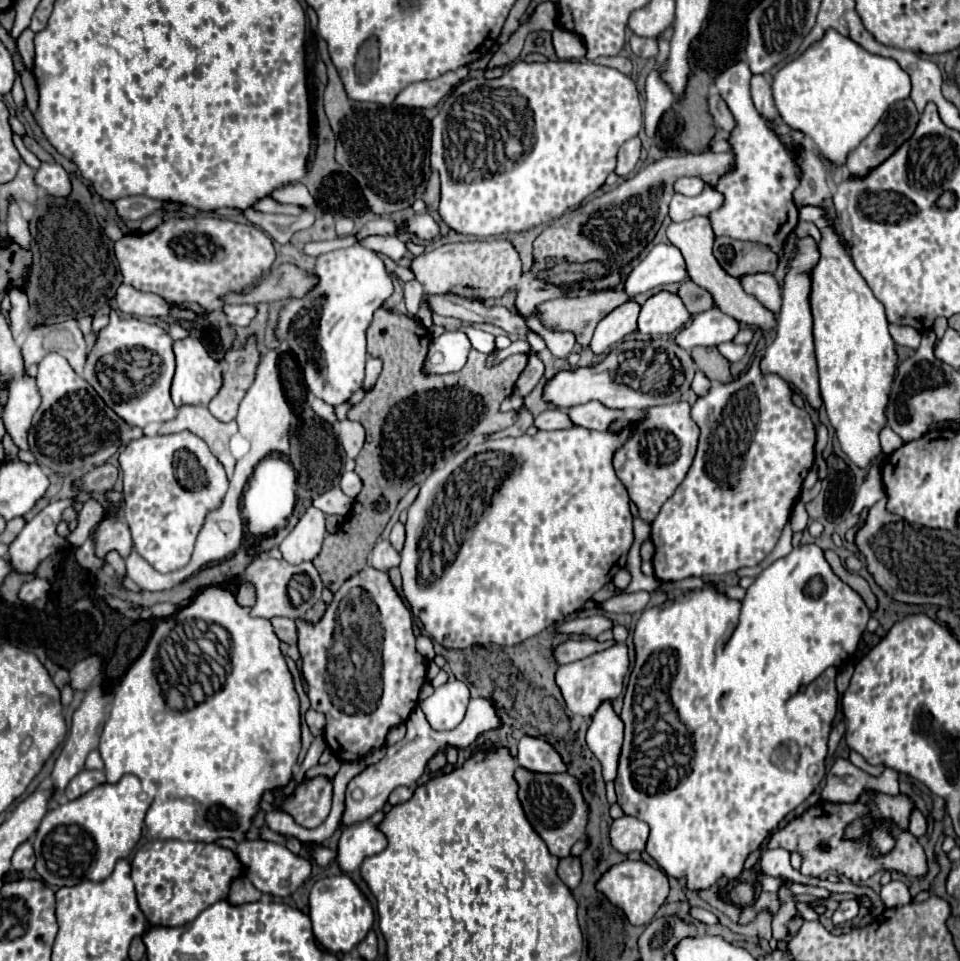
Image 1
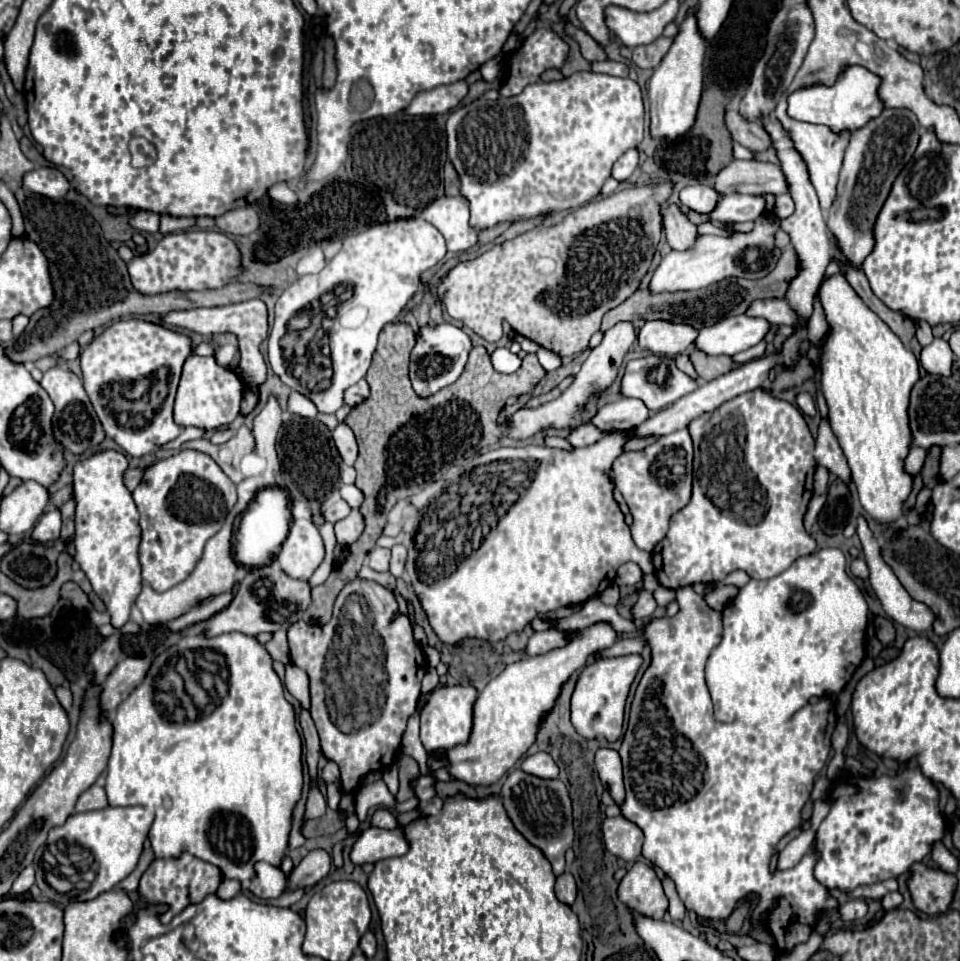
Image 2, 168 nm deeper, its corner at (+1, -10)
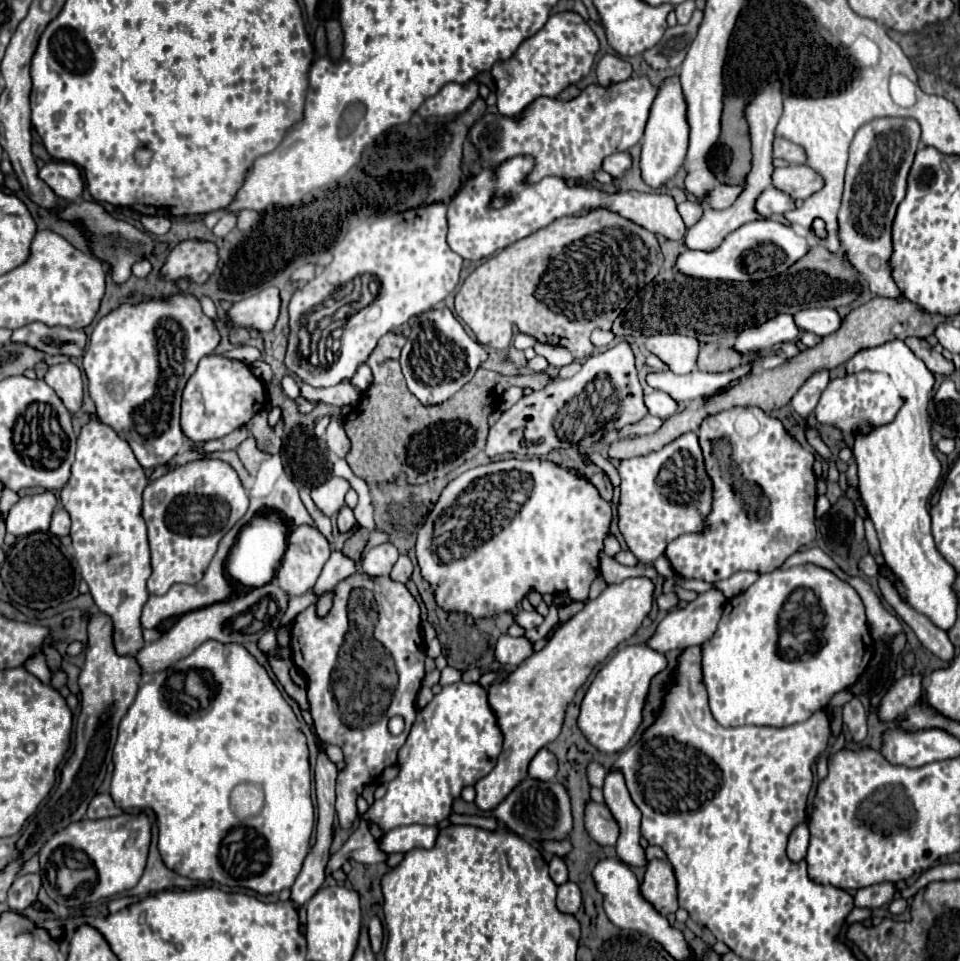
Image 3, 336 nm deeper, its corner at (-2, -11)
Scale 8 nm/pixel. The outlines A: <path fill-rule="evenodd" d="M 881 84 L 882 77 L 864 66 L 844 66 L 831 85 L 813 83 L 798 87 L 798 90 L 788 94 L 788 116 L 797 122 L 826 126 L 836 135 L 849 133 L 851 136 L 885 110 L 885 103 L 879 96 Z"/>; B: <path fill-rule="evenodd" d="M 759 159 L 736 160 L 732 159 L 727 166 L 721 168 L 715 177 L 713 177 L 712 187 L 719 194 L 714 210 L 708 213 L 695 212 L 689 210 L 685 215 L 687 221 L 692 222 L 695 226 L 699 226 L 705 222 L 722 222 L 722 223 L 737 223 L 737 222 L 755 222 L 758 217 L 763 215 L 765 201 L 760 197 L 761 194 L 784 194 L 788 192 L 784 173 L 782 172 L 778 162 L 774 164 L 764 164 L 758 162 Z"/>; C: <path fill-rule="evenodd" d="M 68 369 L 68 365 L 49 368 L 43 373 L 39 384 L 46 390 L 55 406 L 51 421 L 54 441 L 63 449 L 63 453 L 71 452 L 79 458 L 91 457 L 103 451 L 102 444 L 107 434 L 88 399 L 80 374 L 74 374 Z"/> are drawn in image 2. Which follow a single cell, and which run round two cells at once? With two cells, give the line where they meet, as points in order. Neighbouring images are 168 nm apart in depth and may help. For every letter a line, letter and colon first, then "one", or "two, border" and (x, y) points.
A: one
B: two, border (719, 196), (730, 193), (757, 194), (759, 196)
C: one

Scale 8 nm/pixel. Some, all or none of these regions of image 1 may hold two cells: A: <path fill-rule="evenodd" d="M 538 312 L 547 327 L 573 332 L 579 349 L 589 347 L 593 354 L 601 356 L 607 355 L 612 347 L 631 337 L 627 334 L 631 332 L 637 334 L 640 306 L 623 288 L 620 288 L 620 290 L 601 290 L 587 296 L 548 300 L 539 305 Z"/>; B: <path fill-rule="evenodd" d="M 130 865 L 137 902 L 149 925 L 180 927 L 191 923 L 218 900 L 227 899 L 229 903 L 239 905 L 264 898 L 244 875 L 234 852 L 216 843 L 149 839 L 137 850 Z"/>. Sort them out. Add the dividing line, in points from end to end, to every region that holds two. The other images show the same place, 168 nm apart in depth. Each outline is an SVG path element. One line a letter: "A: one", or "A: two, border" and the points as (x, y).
A: two, border (631, 300), (615, 307), (596, 324), (588, 346)
B: two, border (243, 875), (237, 876), (230, 883), (226, 894), (227, 898)

